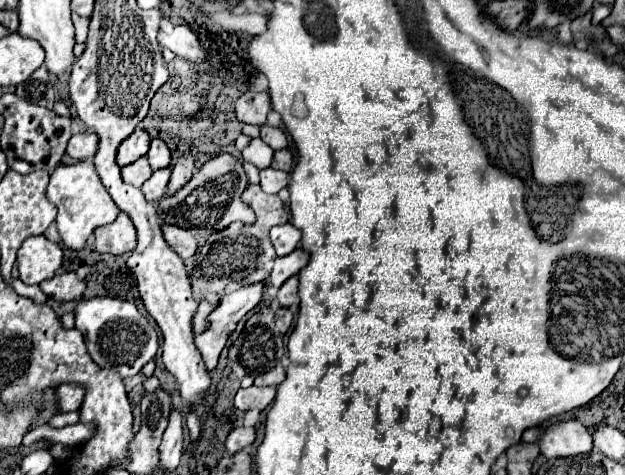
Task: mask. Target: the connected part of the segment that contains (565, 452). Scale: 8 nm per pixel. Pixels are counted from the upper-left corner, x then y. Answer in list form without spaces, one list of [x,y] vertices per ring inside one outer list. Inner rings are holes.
[[[562,421],[546,427],[538,445],[546,459],[572,457],[592,451],[592,435],[580,421]]]

